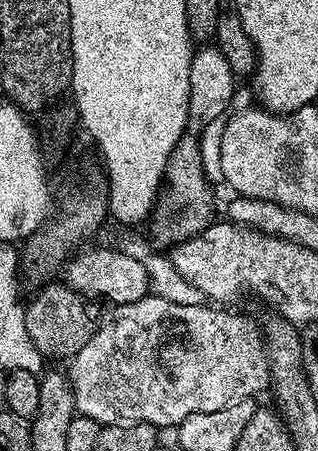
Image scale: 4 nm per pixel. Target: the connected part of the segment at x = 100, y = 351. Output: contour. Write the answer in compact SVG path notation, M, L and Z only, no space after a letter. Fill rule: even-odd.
M149 294L147 296L142 297L138 302L130 302L129 304L121 304L119 307L115 309L116 312L112 317L105 319L103 323L97 327L97 330L94 335L90 338L90 342L86 342L86 346L82 346L82 350L78 350L78 354L76 356L71 357L70 365L72 364L72 369L69 370L67 379L70 381L72 385L72 393L74 394L74 402L76 403L76 411L81 416L89 416L90 418L94 418L99 422L101 426L105 424L137 424L138 422L146 422L147 424L156 425L157 429L164 430L164 428L171 429L173 426L178 426L181 424L183 420L186 418L190 418L190 414L206 414L207 412L213 412L214 410L222 410L223 408L228 408L234 402L238 402L239 400L247 400L249 398L259 397L259 392L269 387L270 384L270 373L268 371L268 354L266 351L266 341L262 335L261 329L250 321L246 320L242 316L235 316L232 313L232 310L217 310L215 307L208 308L212 306L205 306L204 304L200 305L178 305L177 302L167 301L166 298L158 297L153 294Z

